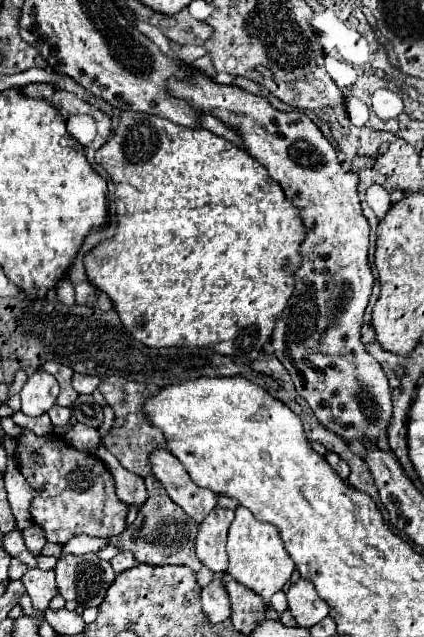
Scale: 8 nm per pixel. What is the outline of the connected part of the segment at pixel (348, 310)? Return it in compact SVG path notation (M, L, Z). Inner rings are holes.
M192 73L192 83L178 79L168 81L170 91L180 99L192 103L194 109L214 115L224 125L234 129L246 145L246 151L258 159L270 173L274 181L280 183L286 197L300 209L300 215L306 223L306 239L302 243L302 265L294 273L294 295L290 297L282 317L278 319L272 333L274 355L290 373L296 391L308 401L316 419L334 435L340 435L344 441L362 441L374 443L376 447L390 451L388 447L388 429L392 419L392 403L388 379L378 365L378 361L368 355L360 341L360 329L364 325L364 311L372 295L374 277L368 265L368 219L362 213L358 199L358 175L342 169L342 163L336 157L336 149L322 135L322 131L302 113L282 113L276 111L266 99L250 95L234 85L220 85L212 79Z

